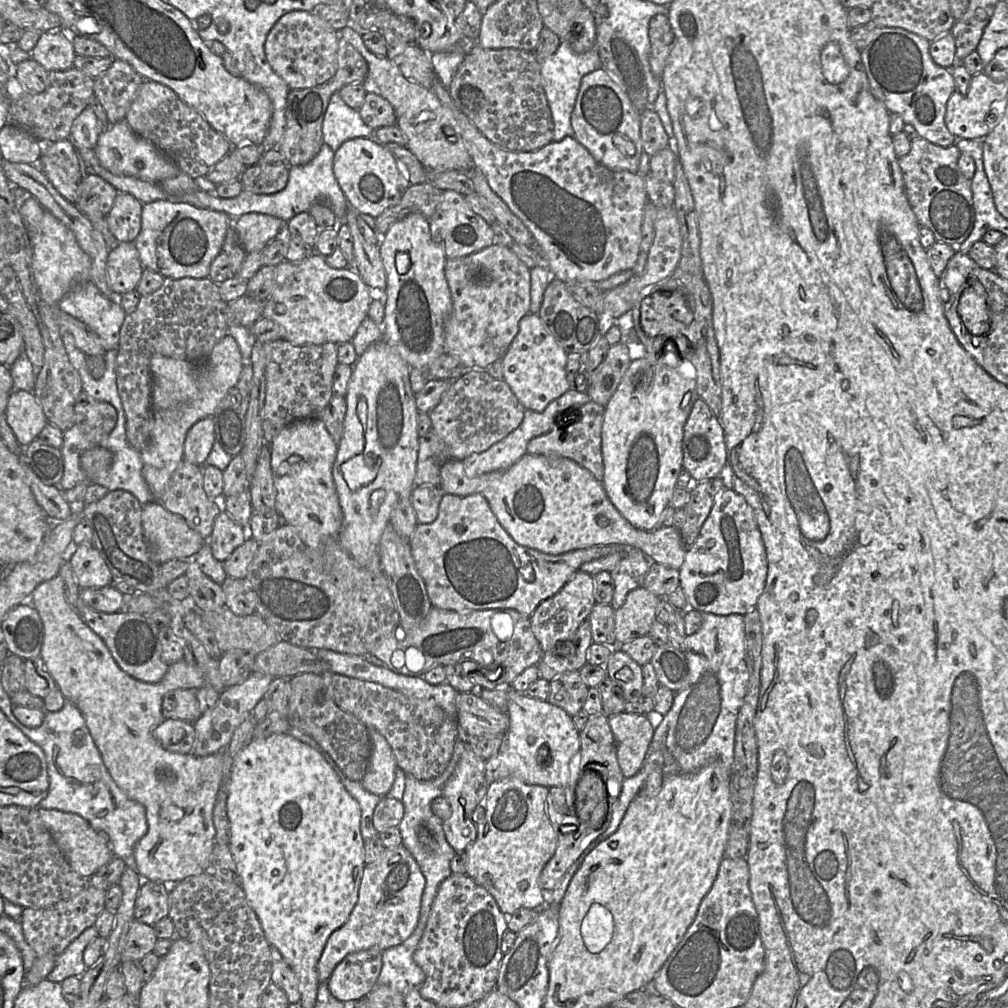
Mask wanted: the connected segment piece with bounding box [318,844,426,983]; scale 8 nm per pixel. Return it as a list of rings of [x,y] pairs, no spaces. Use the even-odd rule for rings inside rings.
[[[402,844],[394,849],[385,849],[384,855],[379,861],[365,865],[358,901],[348,920],[331,934],[319,959],[319,983],[328,982],[335,967],[350,953],[369,949],[384,951],[408,939],[418,924],[425,883],[425,877],[416,860]]]

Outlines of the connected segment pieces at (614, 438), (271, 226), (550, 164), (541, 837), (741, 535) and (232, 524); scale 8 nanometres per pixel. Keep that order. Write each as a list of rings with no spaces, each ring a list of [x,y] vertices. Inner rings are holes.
[[[663,350],[660,355],[645,354],[643,357],[631,361],[616,391],[609,400],[608,404],[605,405],[604,421],[602,427],[602,455],[604,462],[604,479],[602,481],[602,484],[609,499],[618,509],[618,511],[623,515],[623,517],[632,526],[644,531],[651,531],[655,529],[661,517],[661,514],[669,505],[673,491],[677,486],[677,478],[681,469],[683,468],[683,429],[693,407],[693,404],[698,399],[698,394],[696,391],[696,368],[692,361],[688,358],[682,359],[671,356],[668,358],[672,359],[671,361],[673,361],[674,363],[667,364],[667,362],[665,361],[666,358],[664,356],[666,354],[668,353]]]
[[[247,213],[233,221],[233,228],[247,253],[263,251],[285,227],[286,221],[263,213]]]
[[[438,78],[433,80],[430,90],[452,111],[473,166],[480,169],[492,191],[531,232],[541,258],[539,265],[545,265],[553,278],[565,283],[583,280],[597,282],[634,267],[640,253],[644,208],[649,200],[644,176],[603,166],[580,142],[570,136],[559,142],[552,141],[532,152],[504,150],[490,142],[456,107],[448,89]]]
[[[516,777],[503,778],[488,785],[483,803],[473,814],[477,837],[465,850],[465,874],[494,897],[507,918],[519,909],[539,910],[547,905],[547,894],[539,886],[539,878],[544,866],[554,855],[558,841],[547,814],[548,797],[548,787],[529,785]]]
[[[725,488],[715,498],[695,542],[686,548],[684,562],[679,568],[680,586],[687,607],[716,615],[742,614],[756,608],[767,578],[767,556],[753,509],[733,488]]]
[[[226,511],[216,517],[207,542],[215,559],[227,560],[233,551],[246,540],[246,527],[235,522]]]

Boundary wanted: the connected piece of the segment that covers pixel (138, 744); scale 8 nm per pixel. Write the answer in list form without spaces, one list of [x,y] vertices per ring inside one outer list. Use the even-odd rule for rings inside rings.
[[[57,575],[42,582],[32,592],[29,602],[38,612],[44,630],[40,657],[57,688],[67,701],[74,703],[82,713],[90,735],[100,751],[104,764],[117,786],[146,810],[147,833],[136,843],[134,856],[140,887],[148,881],[180,882],[190,876],[204,873],[210,864],[216,830],[213,808],[222,783],[222,754],[198,757],[164,749],[153,732],[164,719],[162,700],[166,693],[176,689],[199,689],[205,684],[202,675],[184,659],[169,666],[157,683],[137,680],[124,672],[112,657],[103,640],[84,622],[65,597],[64,582]]]

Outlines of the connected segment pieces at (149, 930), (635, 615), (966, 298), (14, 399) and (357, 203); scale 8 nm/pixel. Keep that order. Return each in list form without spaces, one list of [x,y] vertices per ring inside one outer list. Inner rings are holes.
[[[134,920],[129,928],[126,944],[121,954],[121,962],[140,962],[154,950],[158,938],[153,926]]]
[[[644,586],[628,593],[624,604],[615,610],[615,633],[618,645],[648,635],[651,625],[657,619],[660,599]]]
[[[966,286],[960,296],[957,310],[969,334],[981,336],[988,333],[991,317],[984,289],[982,292],[979,287]]]
[[[13,390],[8,398],[5,415],[8,425],[22,447],[36,439],[48,423],[32,391]]]
[[[356,137],[343,142],[334,153],[333,172],[349,205],[375,218],[398,204],[411,185],[395,156],[374,137]]]

